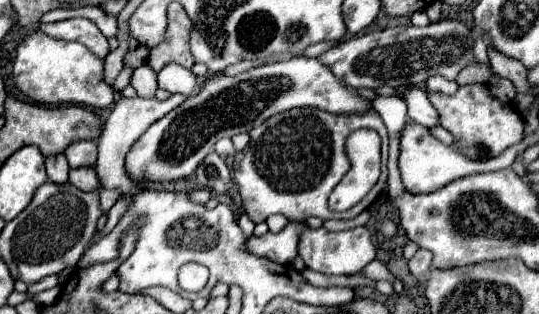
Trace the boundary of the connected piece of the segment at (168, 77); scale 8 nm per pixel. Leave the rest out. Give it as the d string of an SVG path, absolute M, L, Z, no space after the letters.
M167 64L163 66L159 72L157 72L157 82L159 82L159 88L175 94L185 94L185 96L191 96L195 94L195 88L197 88L197 78L191 70L179 66L179 64Z

